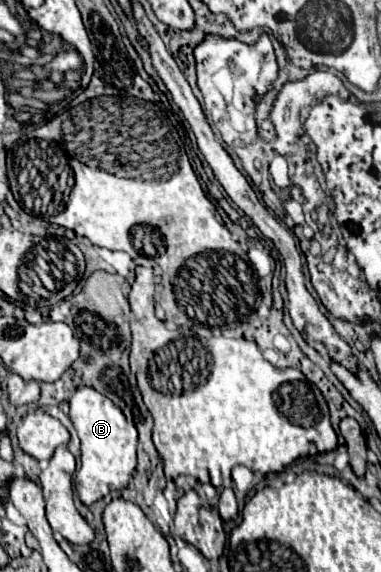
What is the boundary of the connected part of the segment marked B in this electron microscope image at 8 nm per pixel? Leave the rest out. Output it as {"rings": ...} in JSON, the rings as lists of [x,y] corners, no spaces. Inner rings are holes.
{"rings":[[[80,387],[70,399],[70,419],[82,441],[82,461],[76,472],[76,491],[84,505],[106,497],[110,491],[126,489],[132,471],[136,469],[138,432],[135,425],[130,425],[124,413],[102,393]]]}

